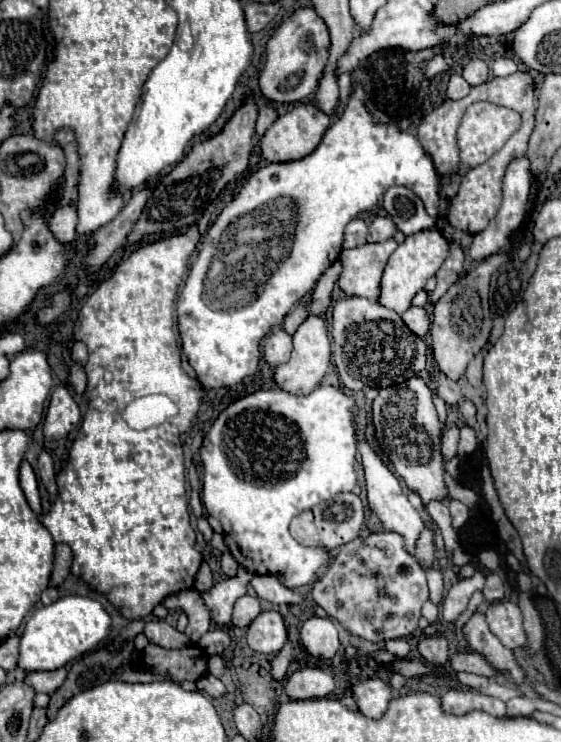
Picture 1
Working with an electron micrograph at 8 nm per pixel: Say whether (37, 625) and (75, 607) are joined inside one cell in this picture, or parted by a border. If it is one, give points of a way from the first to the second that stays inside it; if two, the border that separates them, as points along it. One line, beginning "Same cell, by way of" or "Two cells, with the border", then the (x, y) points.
Same cell, by way of (55, 610)

